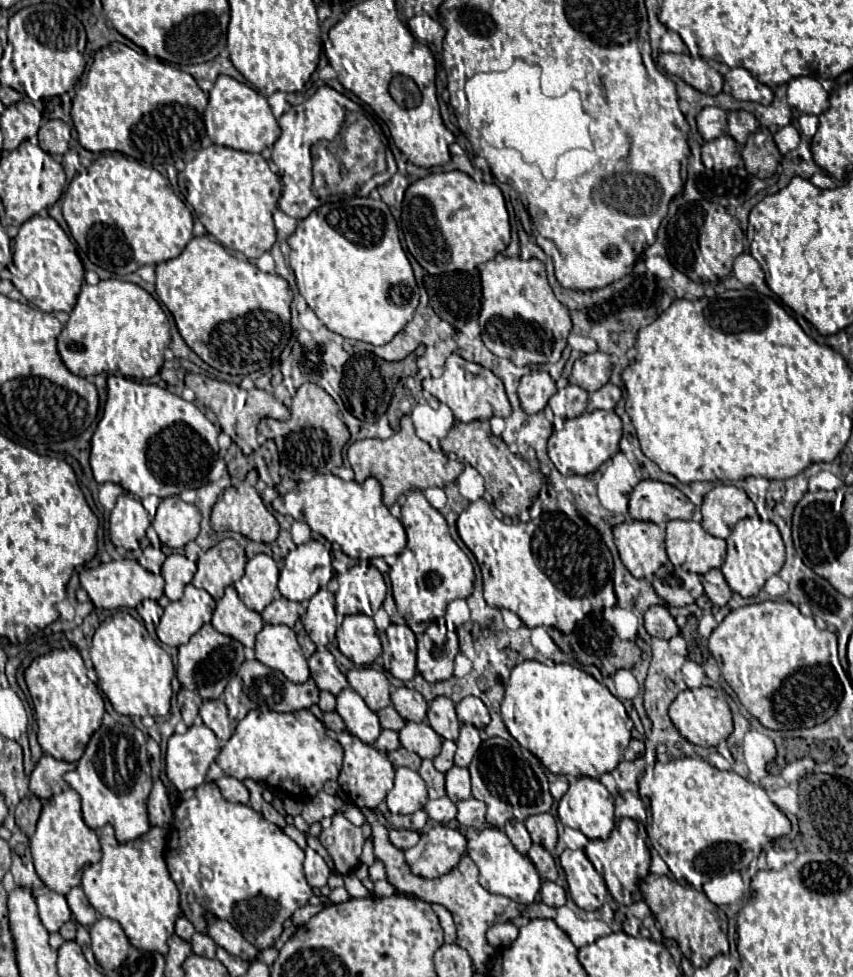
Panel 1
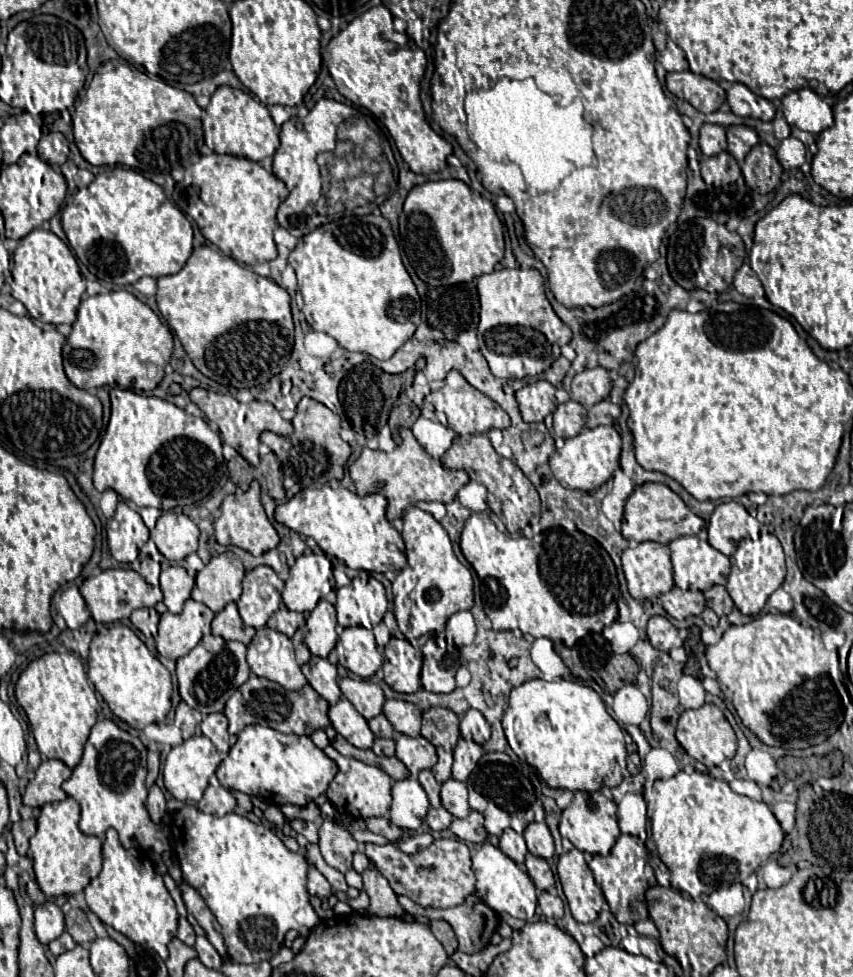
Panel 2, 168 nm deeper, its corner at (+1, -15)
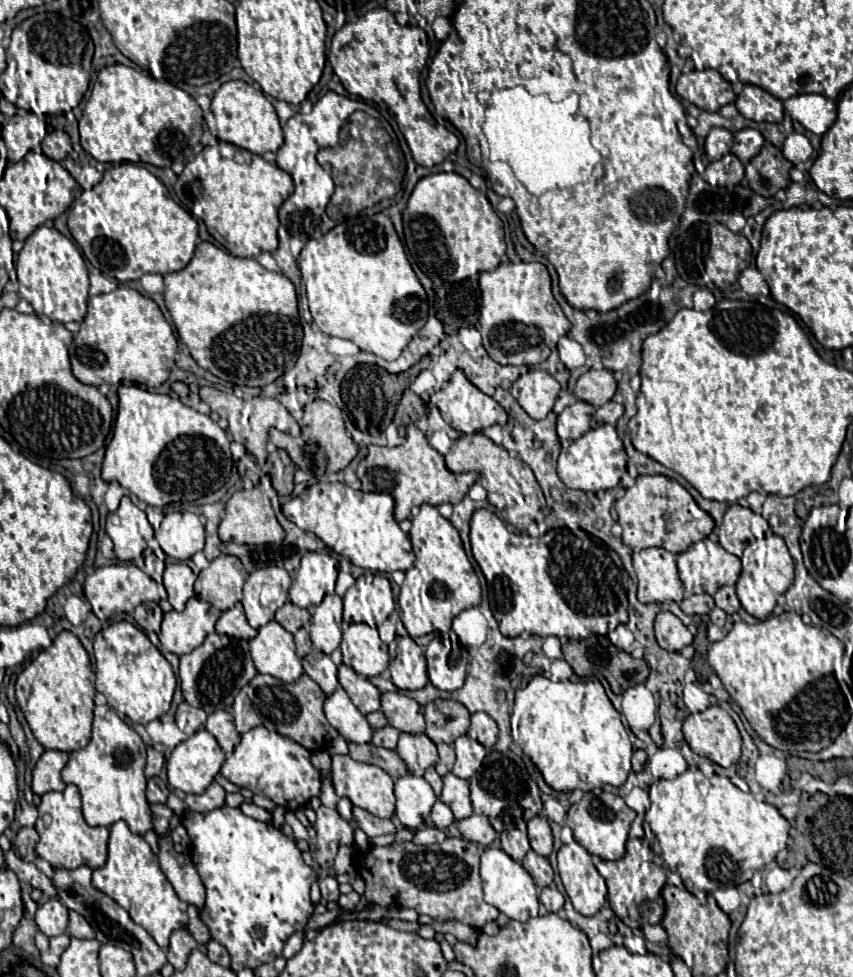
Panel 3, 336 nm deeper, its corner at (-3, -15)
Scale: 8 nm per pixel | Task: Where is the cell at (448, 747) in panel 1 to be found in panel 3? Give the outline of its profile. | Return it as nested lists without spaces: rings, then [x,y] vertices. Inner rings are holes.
[[[444,742],[438,744],[438,752],[440,752],[440,760],[438,760],[438,764],[436,764],[436,772],[438,772],[440,776],[444,776],[444,774],[448,774],[448,772],[452,770],[456,756],[454,756],[454,748],[448,746],[448,744],[444,744]]]

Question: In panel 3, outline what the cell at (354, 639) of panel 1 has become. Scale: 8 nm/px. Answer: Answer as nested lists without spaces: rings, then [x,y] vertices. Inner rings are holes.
[[[350,624],[344,634],[342,634],[342,654],[344,654],[344,664],[352,666],[360,676],[372,678],[382,674],[388,668],[388,646],[380,640],[378,630],[370,628],[368,624]]]

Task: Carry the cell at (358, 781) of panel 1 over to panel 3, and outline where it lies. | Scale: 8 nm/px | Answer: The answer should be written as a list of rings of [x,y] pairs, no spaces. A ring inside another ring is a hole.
[[[332,756],[332,774],[334,774],[334,790],[338,796],[350,798],[354,806],[364,808],[378,818],[390,818],[394,814],[394,792],[392,792],[394,782],[382,768],[356,762],[350,756]]]

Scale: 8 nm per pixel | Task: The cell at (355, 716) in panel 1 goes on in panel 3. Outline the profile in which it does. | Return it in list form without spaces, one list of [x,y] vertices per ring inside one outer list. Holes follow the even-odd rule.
[[[338,686],[324,702],[324,714],[332,728],[338,730],[348,742],[368,744],[372,740],[372,728],[366,716],[352,704],[348,694]]]

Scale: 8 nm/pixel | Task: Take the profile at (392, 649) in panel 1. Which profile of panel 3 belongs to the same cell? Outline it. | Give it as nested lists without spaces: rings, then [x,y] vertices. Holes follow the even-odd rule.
[[[396,636],[390,642],[390,674],[400,690],[420,690],[426,686],[426,658],[410,636]]]

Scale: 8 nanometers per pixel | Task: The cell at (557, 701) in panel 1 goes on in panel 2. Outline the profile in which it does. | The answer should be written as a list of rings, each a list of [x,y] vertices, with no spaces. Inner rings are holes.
[[[528,680],[510,692],[508,710],[502,717],[502,728],[510,748],[516,754],[524,754],[524,760],[534,766],[542,780],[550,788],[568,788],[572,792],[598,792],[608,786],[614,788],[622,782],[622,770],[626,768],[626,742],[620,724],[606,712],[602,698],[588,686],[570,680]]]

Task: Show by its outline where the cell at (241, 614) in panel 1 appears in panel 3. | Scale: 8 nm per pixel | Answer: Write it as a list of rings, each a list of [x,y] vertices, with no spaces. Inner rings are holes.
[[[240,602],[234,608],[222,612],[220,620],[216,622],[216,632],[232,636],[232,638],[244,638],[244,640],[250,640],[256,636],[256,630],[248,624]]]

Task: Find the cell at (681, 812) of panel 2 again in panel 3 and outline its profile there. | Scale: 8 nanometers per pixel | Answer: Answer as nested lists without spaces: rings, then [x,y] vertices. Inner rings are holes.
[[[686,770],[684,774],[676,776],[676,778],[654,778],[652,776],[652,783],[648,788],[648,794],[650,798],[650,808],[644,816],[644,821],[647,826],[650,826],[650,829],[655,836],[655,841],[651,843],[652,849],[656,854],[661,855],[664,860],[665,866],[668,870],[680,874],[684,886],[692,888],[692,890],[702,890],[702,892],[712,892],[716,888],[730,888],[730,886],[738,886],[742,882],[748,882],[752,878],[752,874],[756,870],[762,870],[766,864],[770,864],[776,854],[780,850],[786,848],[786,840],[788,840],[788,832],[790,832],[790,822],[768,802],[758,802],[752,794],[746,794],[742,792],[740,788],[736,788],[726,776],[712,776],[712,778],[706,778],[700,770]]]

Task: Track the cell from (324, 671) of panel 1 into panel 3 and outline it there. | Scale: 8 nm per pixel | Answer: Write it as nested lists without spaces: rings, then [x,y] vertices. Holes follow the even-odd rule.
[[[312,650],[308,656],[302,658],[302,666],[304,672],[330,696],[336,688],[338,688],[338,668],[336,664],[330,660],[330,656],[326,656],[320,650]]]

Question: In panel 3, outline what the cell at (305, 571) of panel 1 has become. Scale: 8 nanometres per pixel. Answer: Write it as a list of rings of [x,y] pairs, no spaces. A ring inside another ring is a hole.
[[[308,552],[290,588],[292,604],[300,608],[318,606],[324,596],[334,594],[337,574],[338,562],[332,556]]]

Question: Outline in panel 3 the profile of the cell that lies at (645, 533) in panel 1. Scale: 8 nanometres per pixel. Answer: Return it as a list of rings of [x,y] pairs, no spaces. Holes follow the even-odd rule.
[[[664,548],[634,550],[634,570],[638,576],[640,602],[680,602],[684,586],[678,578],[676,556]]]

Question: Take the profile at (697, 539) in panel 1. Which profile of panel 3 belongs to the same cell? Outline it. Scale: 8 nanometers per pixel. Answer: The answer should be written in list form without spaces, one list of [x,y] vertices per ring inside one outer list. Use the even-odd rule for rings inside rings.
[[[706,538],[678,554],[678,570],[686,590],[692,590],[692,584],[698,584],[712,596],[718,588],[736,584],[742,564],[738,556],[726,552],[720,544]]]

